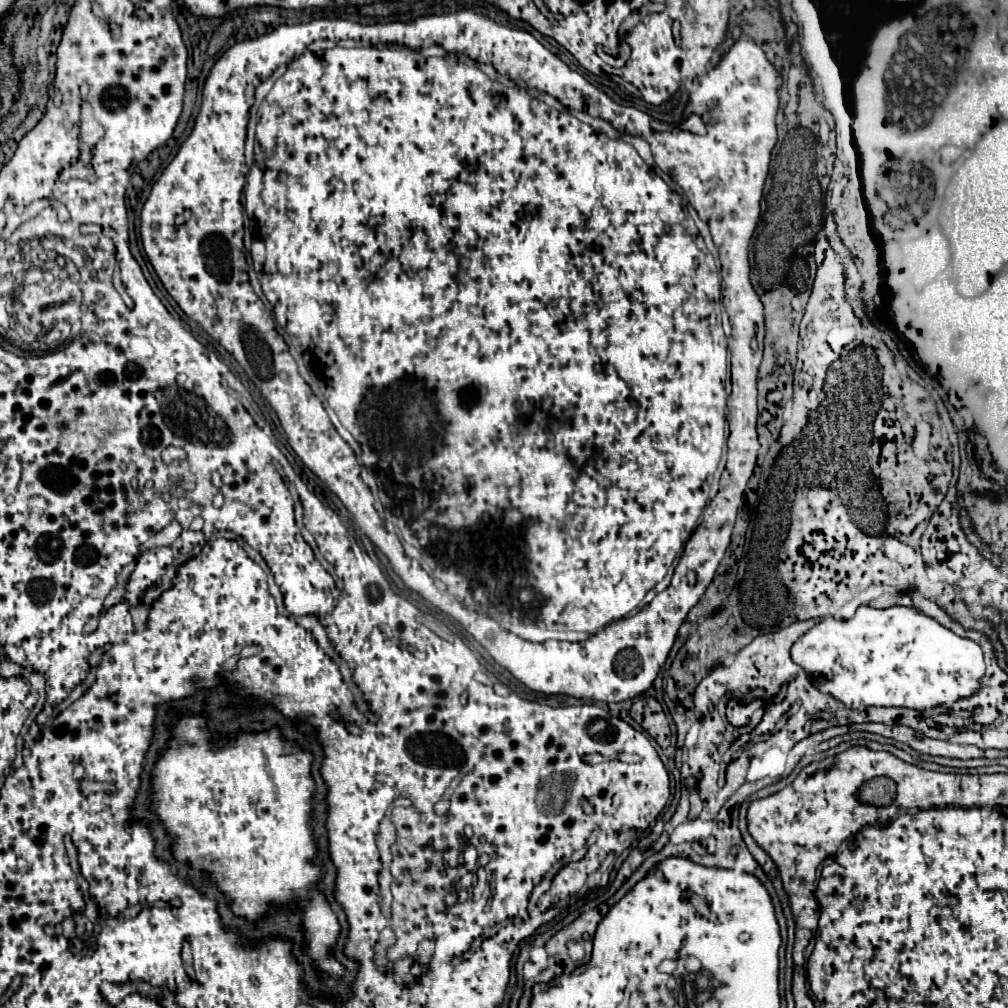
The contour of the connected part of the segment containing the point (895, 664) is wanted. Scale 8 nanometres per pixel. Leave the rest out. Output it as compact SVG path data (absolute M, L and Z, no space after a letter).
M860 606L856 614L846 622L830 616L822 618L820 624L816 624L792 646L792 660L806 670L806 674L814 680L820 692L828 692L848 708L906 706L916 710L928 710L938 704L952 704L960 698L972 696L972 692L978 690L978 680L984 676L986 670L982 648L976 642L958 638L936 620L924 616L914 608L902 606L888 610Z

